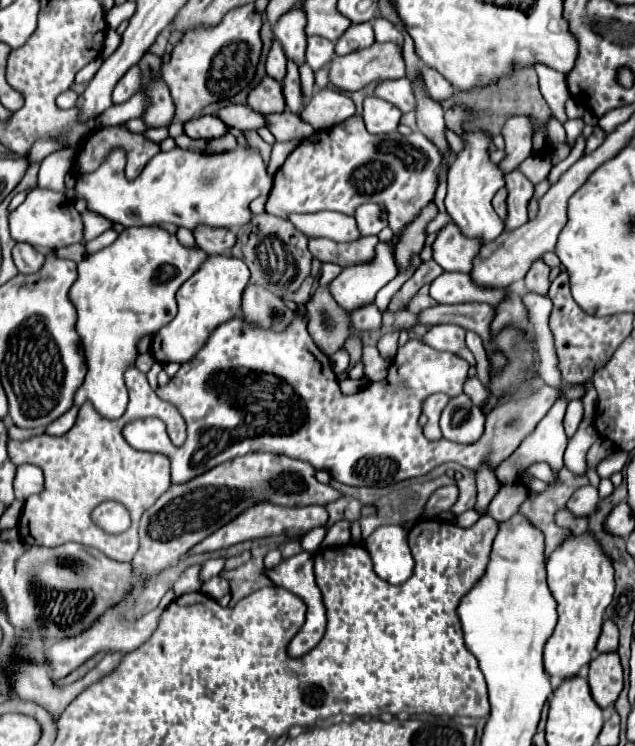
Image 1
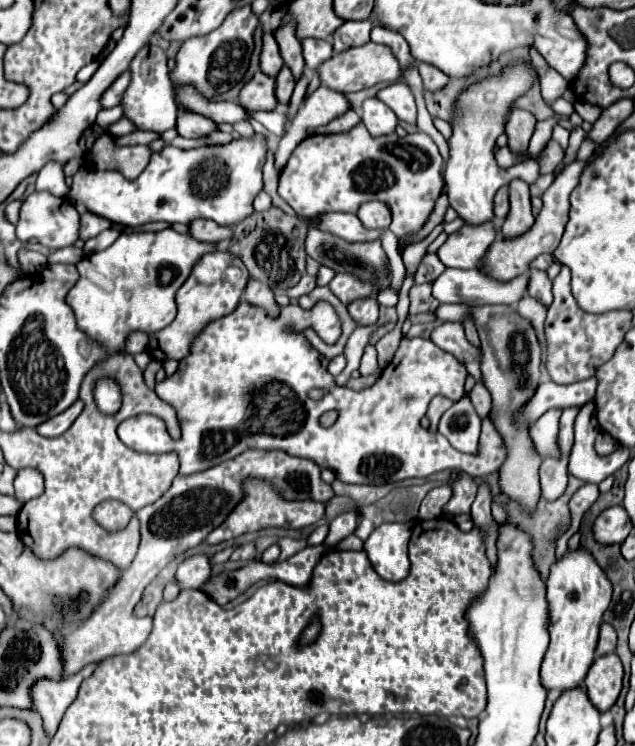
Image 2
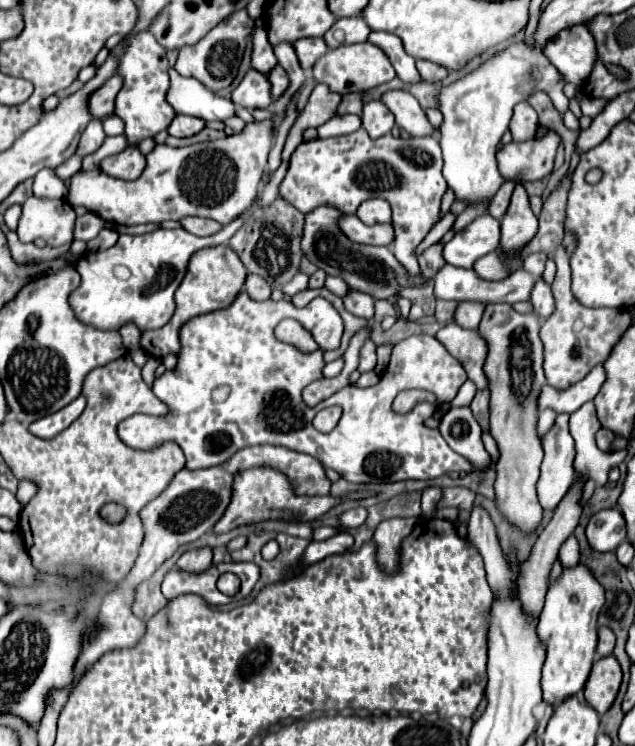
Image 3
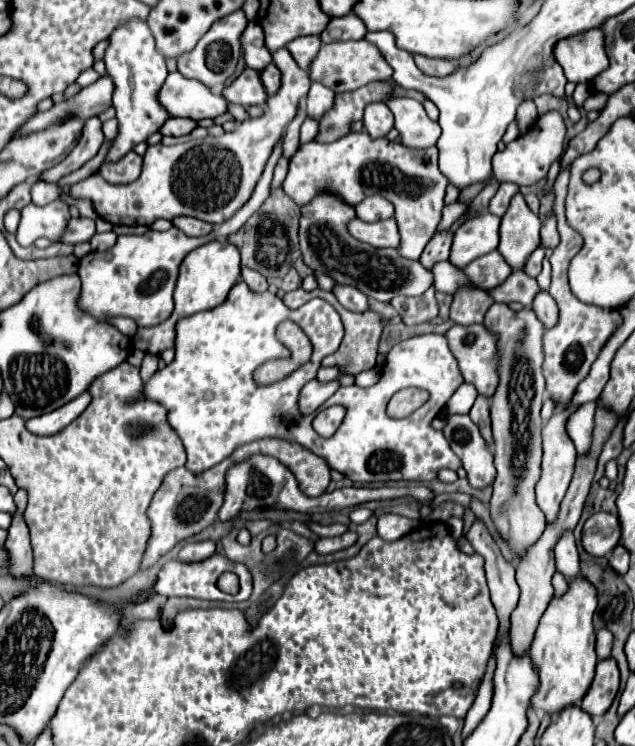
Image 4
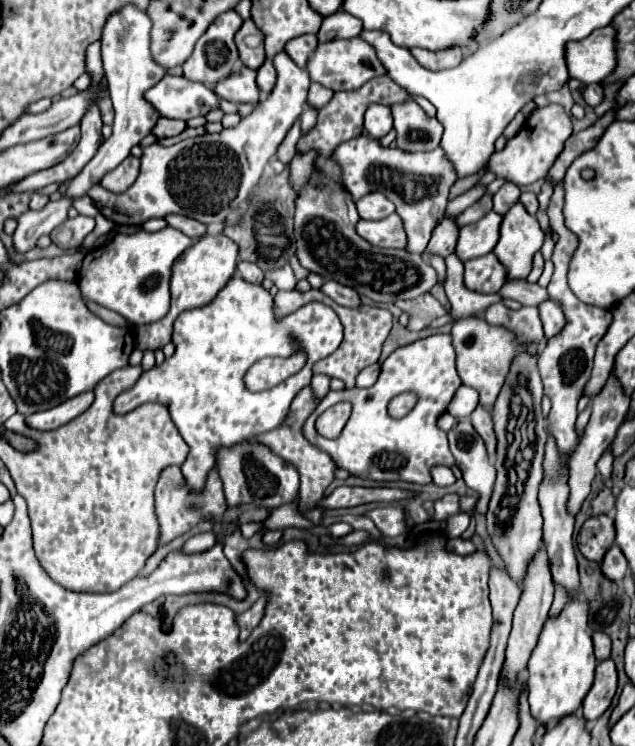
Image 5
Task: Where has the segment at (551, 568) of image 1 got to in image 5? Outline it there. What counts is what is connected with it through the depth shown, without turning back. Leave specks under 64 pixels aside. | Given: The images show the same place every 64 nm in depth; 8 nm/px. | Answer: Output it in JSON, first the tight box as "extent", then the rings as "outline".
{"extent":[528,596,596,728],"outline":[[[576,596],[564,606],[558,618],[546,620],[538,646],[532,652],[532,658],[528,662],[530,714],[536,718],[538,724],[546,728],[550,722],[558,722],[564,716],[576,714],[576,710],[582,706],[584,696],[592,688],[596,658],[592,650],[592,638],[586,630],[588,630],[588,604],[580,602]]]}

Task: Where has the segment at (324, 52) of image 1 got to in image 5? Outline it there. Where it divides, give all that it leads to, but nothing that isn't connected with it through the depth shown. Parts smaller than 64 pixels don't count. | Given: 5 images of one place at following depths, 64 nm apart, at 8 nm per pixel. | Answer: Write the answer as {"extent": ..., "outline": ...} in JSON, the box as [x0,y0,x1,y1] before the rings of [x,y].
{"extent":[284,34,318,68],"outline":[[[302,34],[302,36],[298,36],[298,38],[288,40],[284,52],[296,62],[296,66],[306,68],[306,62],[308,62],[312,50],[316,48],[316,44],[318,44],[316,34]]]}

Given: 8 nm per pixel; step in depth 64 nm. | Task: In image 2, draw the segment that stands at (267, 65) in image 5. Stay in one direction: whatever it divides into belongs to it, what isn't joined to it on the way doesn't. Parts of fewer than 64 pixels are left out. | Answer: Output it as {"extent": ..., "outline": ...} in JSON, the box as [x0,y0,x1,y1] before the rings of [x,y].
{"extent":[276,66,294,106],"outline":[[[284,66],[276,76],[276,100],[286,106],[292,96],[292,90],[294,90],[294,78],[292,78],[292,72]]]}

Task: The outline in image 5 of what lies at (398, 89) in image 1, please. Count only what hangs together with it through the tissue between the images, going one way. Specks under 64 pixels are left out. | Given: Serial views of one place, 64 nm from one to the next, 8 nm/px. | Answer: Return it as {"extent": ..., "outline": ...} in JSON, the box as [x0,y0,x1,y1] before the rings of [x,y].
{"extent":[392,102,442,152],"outline":[[[402,102],[392,106],[396,148],[404,152],[430,152],[440,146],[442,126],[436,118],[426,116],[426,112],[414,102]]]}

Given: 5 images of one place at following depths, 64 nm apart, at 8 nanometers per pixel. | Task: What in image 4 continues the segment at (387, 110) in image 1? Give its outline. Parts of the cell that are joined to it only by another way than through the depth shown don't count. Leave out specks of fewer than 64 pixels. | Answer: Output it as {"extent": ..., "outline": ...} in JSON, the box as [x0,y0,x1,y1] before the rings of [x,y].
{"extent":[364,102,394,138],"outline":[[[384,102],[368,104],[364,110],[364,128],[372,138],[386,136],[394,126],[394,116]]]}

